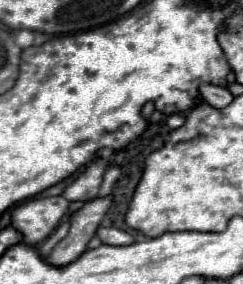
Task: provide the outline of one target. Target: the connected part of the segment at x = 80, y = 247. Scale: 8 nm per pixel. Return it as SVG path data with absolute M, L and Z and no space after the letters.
M110 196L106 200L92 200L82 210L72 214L70 216L72 226L70 226L68 236L62 242L56 244L56 248L50 252L46 262L50 266L62 268L62 266L68 266L74 260L78 260L86 252L92 236L96 234L96 230L100 226L100 220L104 218L110 202L112 202Z

